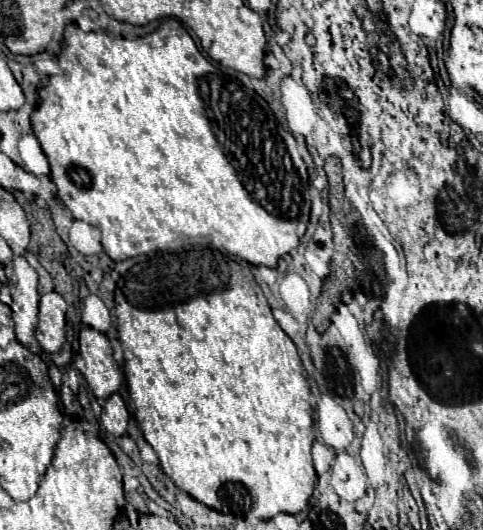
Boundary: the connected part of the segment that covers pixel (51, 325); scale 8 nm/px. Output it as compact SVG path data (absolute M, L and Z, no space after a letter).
M46 293L40 297L40 313L36 327L36 341L46 353L58 353L64 345L66 333L66 301L58 293Z

